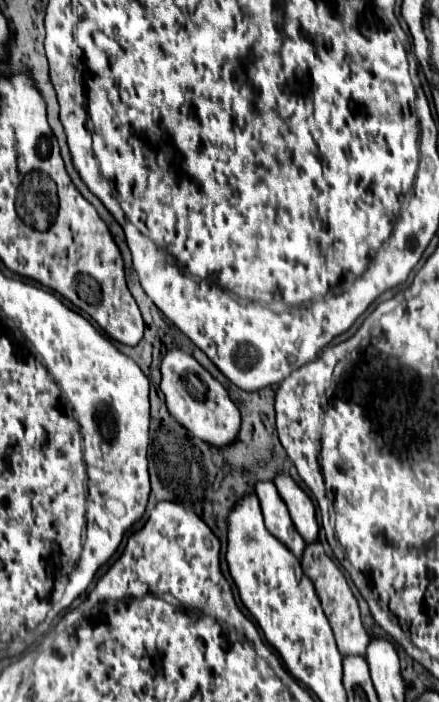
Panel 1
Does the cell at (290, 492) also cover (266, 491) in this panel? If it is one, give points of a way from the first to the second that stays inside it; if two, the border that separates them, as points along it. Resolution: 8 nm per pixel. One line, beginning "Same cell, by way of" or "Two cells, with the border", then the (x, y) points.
Two cells, with the border (273, 481), (289, 509), (291, 520), (297, 532), (299, 532), (308, 545)

